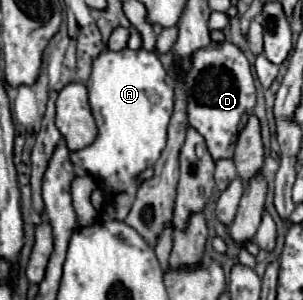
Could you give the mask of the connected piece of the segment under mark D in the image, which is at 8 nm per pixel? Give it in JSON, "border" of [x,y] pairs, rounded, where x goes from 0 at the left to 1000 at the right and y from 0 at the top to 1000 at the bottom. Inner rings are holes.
{"border":[[[693,143],[667,163],[653,163],[653,177],[640,177],[627,190],[627,223],[607,230],[601,203],[574,183],[568,197],[568,243],[574,257],[607,257],[607,303],[620,323],[620,403],[627,417],[680,463],[686,503],[706,530],[739,530],[739,523],[766,523],[772,517],[772,470],[785,457],[785,443],[805,430],[818,390],[838,370],[845,350],[845,290],[838,290],[838,263],[832,263],[832,237],[825,237],[825,210],[812,197],[812,183],[766,143]]]}

